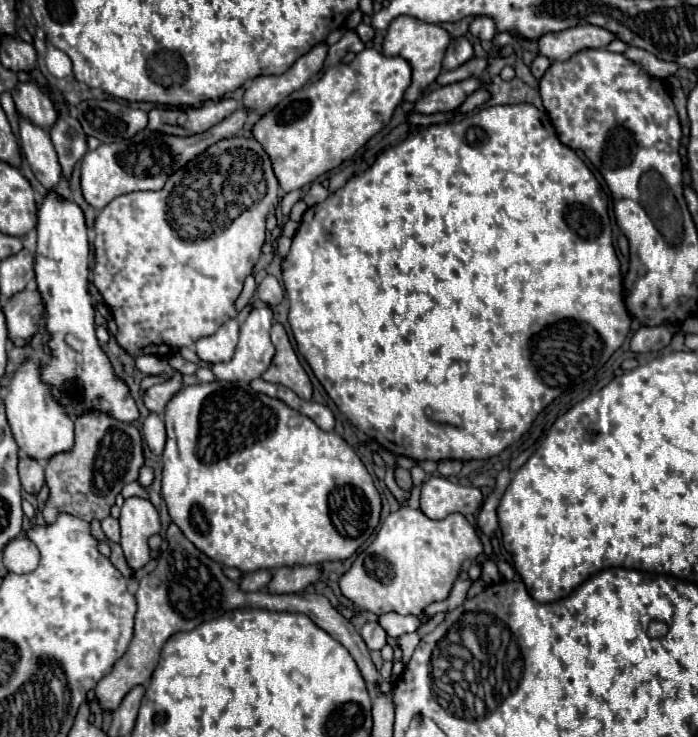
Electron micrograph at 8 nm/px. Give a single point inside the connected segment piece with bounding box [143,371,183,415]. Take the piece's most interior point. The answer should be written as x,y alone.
156,398

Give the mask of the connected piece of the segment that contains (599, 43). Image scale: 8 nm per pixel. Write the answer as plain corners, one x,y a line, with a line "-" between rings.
577,25
559,33
545,33
539,39
539,53
551,61
567,61
583,49
605,49
615,39
607,29
595,25

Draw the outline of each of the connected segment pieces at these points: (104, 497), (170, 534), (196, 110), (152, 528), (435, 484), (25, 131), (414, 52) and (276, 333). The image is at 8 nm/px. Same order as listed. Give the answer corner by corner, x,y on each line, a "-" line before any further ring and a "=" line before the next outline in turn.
85,413
75,421
75,445
71,453
51,457
45,467
49,487
49,499
43,507
45,523
55,523
61,513
69,513
87,523
93,519
103,521
109,517
121,489
137,479
143,463
145,457
141,433
133,425
115,421
105,413
=
171,523
167,529
167,541
169,541
169,551
159,559
157,567
153,573
143,577
139,581
139,589
135,593
137,599
137,613
135,613
135,635
129,643
127,653
115,663
115,669
99,681
95,687
95,697
99,701
99,707
103,711
115,711
123,697
137,685
147,685
151,679
151,673
159,661
159,649
163,647
163,641
171,637
171,633
177,631
191,631
199,627
205,621
213,621
221,617
227,611
233,609
267,609
267,611
289,611
289,613
303,613
307,615
317,627
327,631
333,639
337,639
355,659
365,683
369,685
371,691
391,695
391,683
381,681
381,675
371,661
369,649
363,643
361,635
353,627
353,623
343,617
327,597
323,595
309,595
309,593
291,593
291,595
271,595
267,591
253,591
253,593
243,593
239,591
239,585
229,581
221,565
205,557
187,537
181,533
181,529
=
235,99
207,101
203,107
173,107
173,109
151,109
149,111
149,131
189,137
195,133
203,133
229,117
239,103
=
129,497
121,507
119,523
121,523
121,547
127,565
133,571
137,571
151,561
151,549
147,541
161,529
159,513
151,505
151,501
145,501
141,497
=
429,477
421,489
421,511
435,521
451,513
473,515
481,503
483,495
477,487
463,487
445,477
=
19,119
19,127
21,127
21,133
19,133
21,147
33,175
45,189
55,189
63,173
61,173
61,163
49,133
25,119
=
401,15
391,21
383,39
383,55
385,57
401,55
405,61
409,61
413,69
413,79
405,91
405,101
415,103
421,97
421,93
439,77
441,61
443,61
447,45
449,45
449,33
441,29
439,25
431,25
431,23
425,23
407,15
=
273,323
271,341
275,345
275,357
269,365
269,369
263,373
263,379
269,383
285,385
291,391
295,391
301,399
311,401
311,393
313,393
311,381
309,381
305,369
301,367
281,323

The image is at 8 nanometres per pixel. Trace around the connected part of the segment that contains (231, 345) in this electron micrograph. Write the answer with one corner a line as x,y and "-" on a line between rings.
231,319
223,323
215,335
203,337
195,343
197,355
199,359
211,365
221,363
221,361
231,361
237,347
237,339
239,339
239,323

